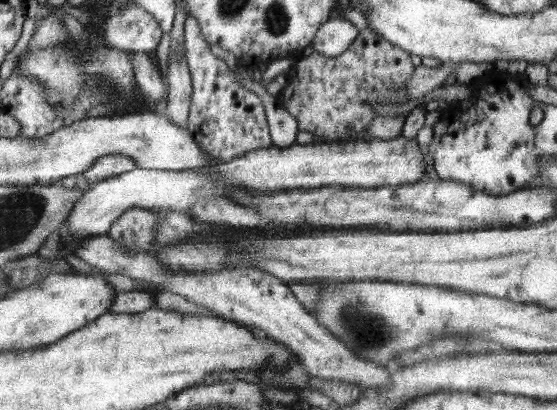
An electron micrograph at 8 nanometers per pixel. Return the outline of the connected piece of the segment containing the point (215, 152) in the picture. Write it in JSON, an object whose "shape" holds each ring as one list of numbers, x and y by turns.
{"shape":[[196,18,185,19,184,35,185,58,194,85,187,129,194,136,195,142,211,159,220,162,232,161,252,150,274,147,260,96,241,86,236,79,237,73,231,71,224,60,210,52,210,44,202,35]]}

